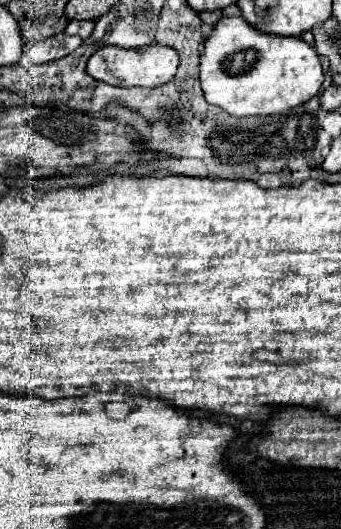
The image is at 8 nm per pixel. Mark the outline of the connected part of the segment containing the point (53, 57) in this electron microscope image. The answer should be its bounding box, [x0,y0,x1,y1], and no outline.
[29,33,83,65]

